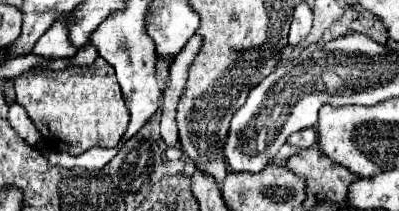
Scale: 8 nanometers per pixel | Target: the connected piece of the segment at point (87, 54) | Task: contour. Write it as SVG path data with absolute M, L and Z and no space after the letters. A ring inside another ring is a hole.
M85 45L85 47L81 47L73 57L69 57L69 63L71 63L71 65L91 65L97 57L99 57L97 49L91 47L91 45Z

